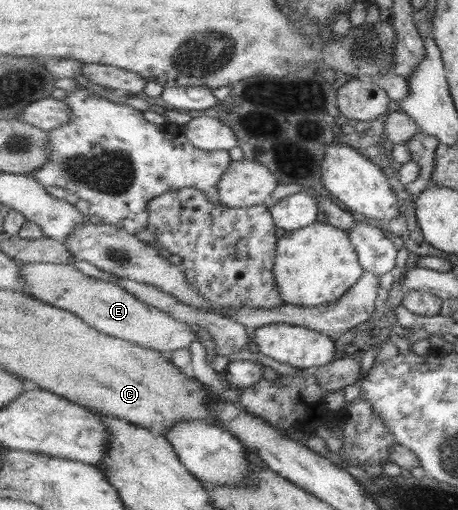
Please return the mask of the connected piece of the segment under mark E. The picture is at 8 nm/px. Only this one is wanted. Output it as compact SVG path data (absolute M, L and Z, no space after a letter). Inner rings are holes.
M22 263L19 271L25 281L25 293L30 294L36 299L41 299L46 303L53 304L56 307L64 308L86 321L90 327L98 331L106 332L110 335L118 336L142 345L150 347L167 354L171 354L180 348L188 348L192 345L199 345L198 335L187 323L182 323L160 309L152 307L143 301L140 301L135 295L126 291L114 282L109 282L100 278L92 277L82 273L74 264L55 264L55 263Z

